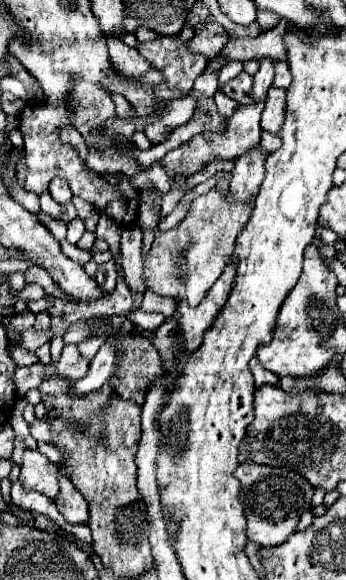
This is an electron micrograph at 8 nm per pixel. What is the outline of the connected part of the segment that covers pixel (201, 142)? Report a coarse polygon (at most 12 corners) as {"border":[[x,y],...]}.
{"border":[[264,100],[238,106],[224,132],[196,134],[160,162],[172,178],[260,142]]}

